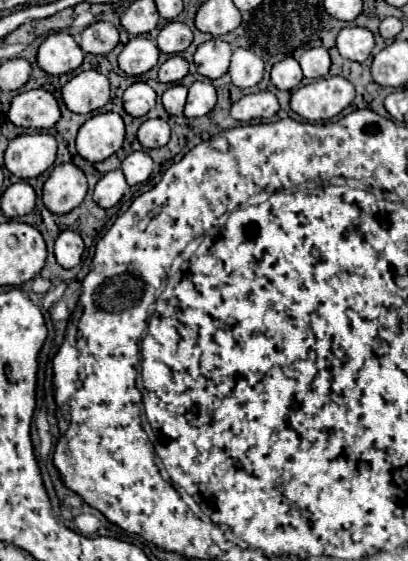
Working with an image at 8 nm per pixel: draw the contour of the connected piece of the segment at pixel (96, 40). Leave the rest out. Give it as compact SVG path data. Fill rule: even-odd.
M96 22L80 34L78 44L84 52L106 56L118 44L118 30L110 22Z

